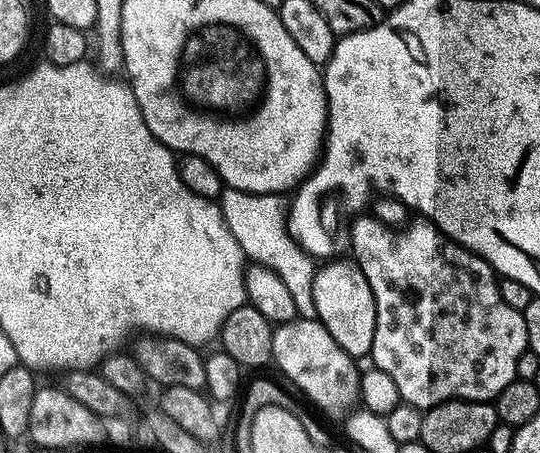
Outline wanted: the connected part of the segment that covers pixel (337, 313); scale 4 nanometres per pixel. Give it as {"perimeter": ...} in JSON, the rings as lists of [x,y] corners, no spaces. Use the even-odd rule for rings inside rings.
{"perimeter":[[[332,260],[315,269],[312,296],[316,300],[317,319],[326,325],[332,340],[336,340],[351,358],[361,360],[372,348],[372,336],[376,332],[376,300],[362,269],[353,261],[342,261],[346,260]]]}

